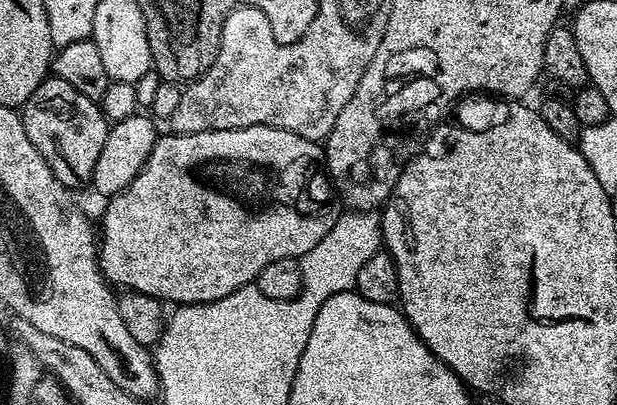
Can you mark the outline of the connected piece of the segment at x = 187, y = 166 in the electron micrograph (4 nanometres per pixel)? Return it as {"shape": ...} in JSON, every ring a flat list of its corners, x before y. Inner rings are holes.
{"shape":[[265,125,188,135,166,134,160,134,156,138,153,153,149,153,149,161,145,161,141,173,137,173,137,177,133,177,131,184,123,191,118,191,106,200,107,208,103,211,103,231,101,227,101,234,97,239,97,254,103,278,116,288,145,293,168,304,171,302,171,305,212,303,229,297,229,293,237,289,254,284,259,278,261,269,265,269,265,265,282,259,299,259,305,253,309,253,309,249,313,249,313,245,317,245,317,241,321,241,321,237,325,237,325,233,329,233,329,229,333,229,333,225,339,220,341,203,333,190,332,180,325,170,325,151,314,139,306,139,297,133,289,133,285,129]]}

